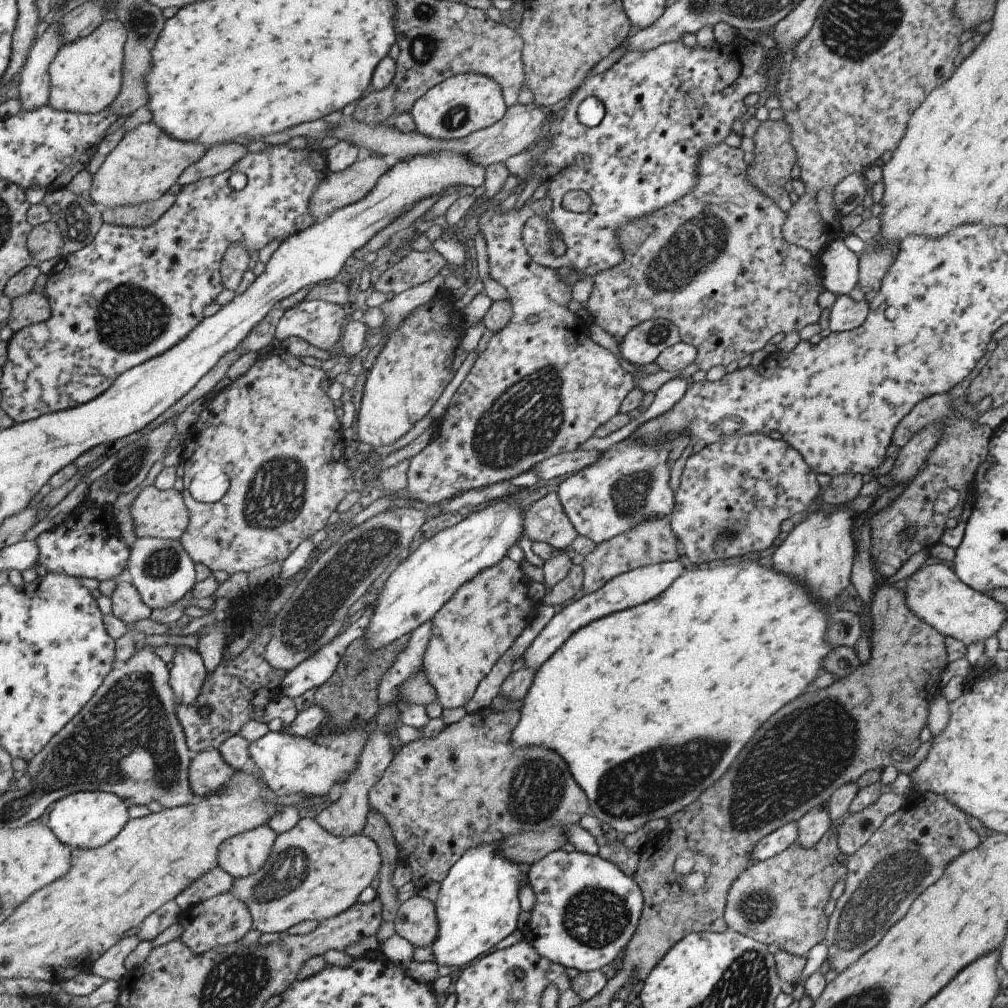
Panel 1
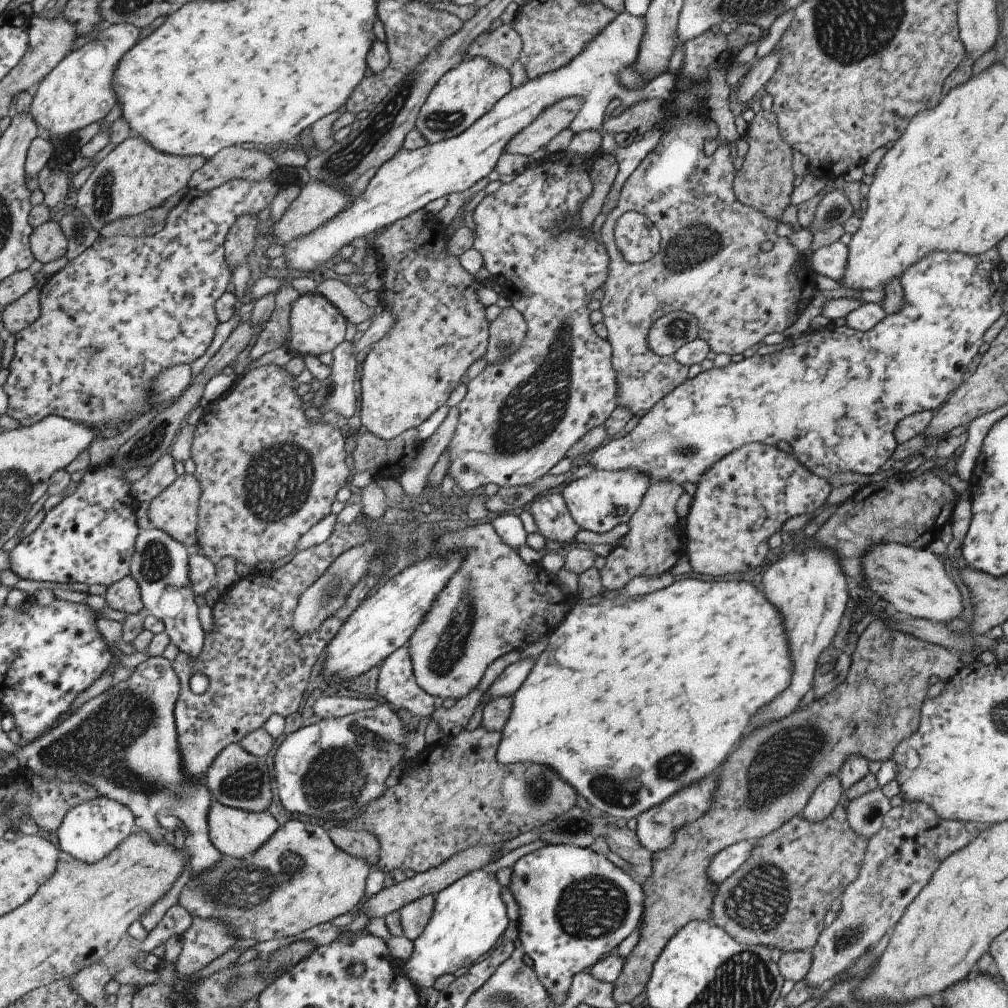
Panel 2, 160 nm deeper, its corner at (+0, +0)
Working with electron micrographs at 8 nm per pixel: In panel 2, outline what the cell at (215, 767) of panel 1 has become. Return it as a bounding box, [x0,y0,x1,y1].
[205,743,271,813]

